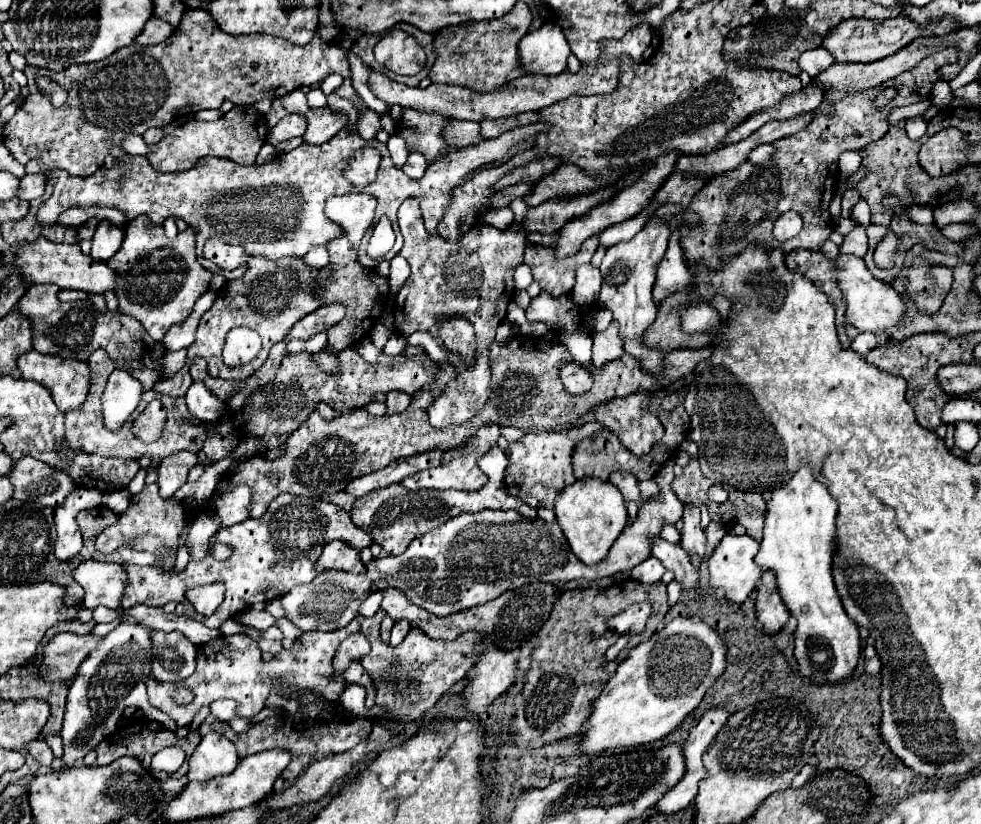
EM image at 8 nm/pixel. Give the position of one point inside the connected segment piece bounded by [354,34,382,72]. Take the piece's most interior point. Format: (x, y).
(364, 46)

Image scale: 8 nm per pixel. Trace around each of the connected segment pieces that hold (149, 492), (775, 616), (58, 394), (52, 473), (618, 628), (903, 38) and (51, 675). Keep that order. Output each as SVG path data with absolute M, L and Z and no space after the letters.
M146 484L144 490L136 496L132 496L128 510L120 516L120 520L114 526L108 526L98 538L96 538L96 550L102 554L110 554L120 546L132 546L134 550L146 550L154 554L164 554L178 548L178 536L182 532L182 526L188 522L184 516L180 502L168 502L158 496L156 484Z
M766 570L758 582L758 598L756 598L756 616L766 634L776 634L790 618L790 610L784 606L780 598L780 590L776 586L776 574Z
M30 350L26 354L22 354L18 358L18 370L22 374L22 378L26 380L34 380L44 384L50 392L54 392L56 398L56 406L66 412L70 408L78 408L82 406L86 394L88 394L88 386L90 386L90 368L86 362L80 360L62 360L58 356L50 356L50 354L40 354L36 350Z
M20 458L12 468L12 484L16 500L32 500L44 506L60 506L64 498L78 488L66 470L54 470L36 458Z
M640 602L608 620L608 630L612 630L616 634L616 642L606 651L607 661L615 660L620 654L620 650L628 644L628 640L644 630L650 616L652 616L652 604Z
M900 14L898 18L890 18L886 22L850 18L850 20L840 22L840 26L836 26L836 30L832 30L832 34L828 34L828 38L824 38L822 48L826 48L834 56L834 62L866 64L866 62L876 62L876 60L882 60L882 58L898 52L902 46L906 46L908 42L912 42L918 36L934 36L934 34L942 36L956 28L958 28L958 22L954 18L940 18L940 20L928 22L924 26L916 26L916 22L912 22L906 14Z
M58 634L44 646L44 656L42 656L42 668L40 674L46 680L62 680L62 678L72 678L82 660L96 650L96 646L102 642L102 638L90 634L78 636L78 634Z

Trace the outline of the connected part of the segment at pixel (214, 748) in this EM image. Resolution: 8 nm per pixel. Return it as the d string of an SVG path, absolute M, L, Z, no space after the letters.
M218 732L206 734L190 756L188 780L206 782L216 776L230 774L238 766L236 746Z

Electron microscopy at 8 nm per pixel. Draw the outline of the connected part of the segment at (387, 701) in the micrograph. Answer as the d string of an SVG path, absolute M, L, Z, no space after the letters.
M378 610L374 616L362 620L366 622L364 634L368 634L372 650L360 658L360 664L370 674L378 690L376 702L384 710L388 722L410 722L420 718L420 714L426 714L450 686L468 674L474 666L474 646L484 642L484 638L478 638L476 632L466 632L456 640L436 640L422 634L420 628L412 628L400 646L390 646L378 636L384 616L384 610Z

